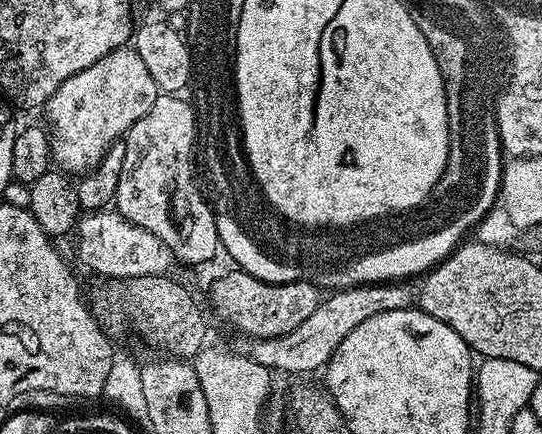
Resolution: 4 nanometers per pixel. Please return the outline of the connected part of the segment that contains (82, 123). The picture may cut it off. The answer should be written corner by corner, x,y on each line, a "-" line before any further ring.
133,48
113,50
84,72
68,76
46,101
45,125
50,135
50,156
57,169
81,176
97,164
112,143
119,141
152,108
160,91
144,60

